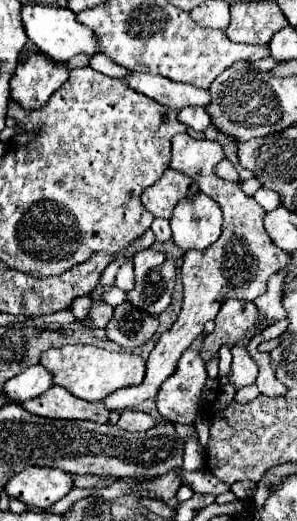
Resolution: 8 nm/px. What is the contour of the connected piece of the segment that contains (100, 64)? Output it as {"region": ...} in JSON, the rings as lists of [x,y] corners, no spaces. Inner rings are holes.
{"region":[[[103,54],[93,56],[93,60],[91,60],[89,66],[91,66],[93,70],[97,70],[97,72],[103,72],[103,74],[107,74],[107,76],[111,76],[111,78],[119,78],[119,80],[123,80],[123,78],[127,78],[127,76],[131,74],[131,70],[119,68],[119,64],[111,62],[109,56],[103,56]]]}

